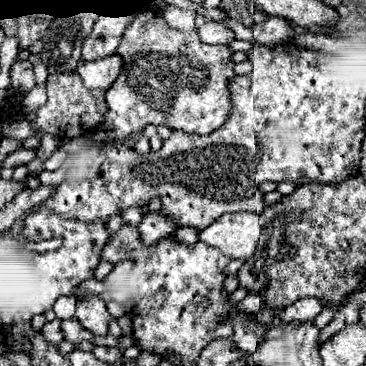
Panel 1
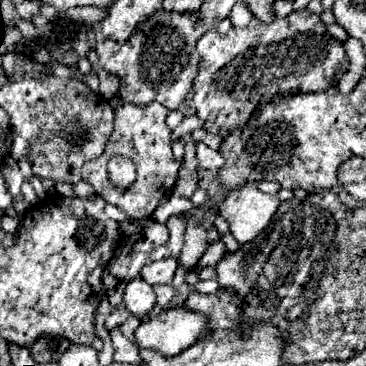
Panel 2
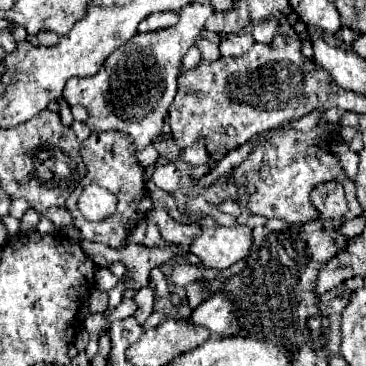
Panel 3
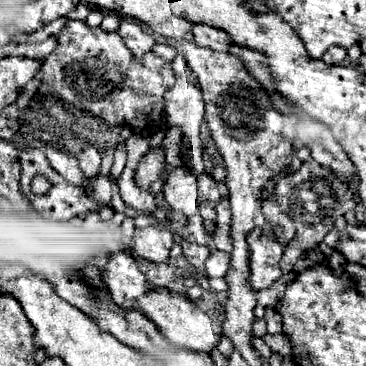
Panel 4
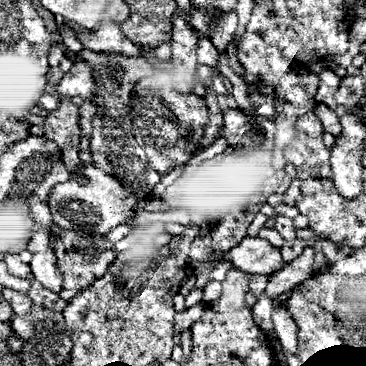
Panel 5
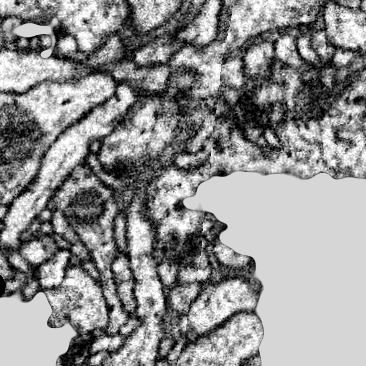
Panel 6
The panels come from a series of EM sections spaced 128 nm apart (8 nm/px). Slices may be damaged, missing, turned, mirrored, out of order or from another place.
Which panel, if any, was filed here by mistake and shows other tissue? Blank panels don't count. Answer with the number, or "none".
5

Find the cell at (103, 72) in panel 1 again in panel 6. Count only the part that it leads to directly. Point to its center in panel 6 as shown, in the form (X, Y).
(203, 30)

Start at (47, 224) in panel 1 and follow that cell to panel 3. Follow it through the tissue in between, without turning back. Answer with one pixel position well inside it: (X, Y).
(28, 315)

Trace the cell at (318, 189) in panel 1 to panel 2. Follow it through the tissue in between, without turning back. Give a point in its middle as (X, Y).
(309, 273)

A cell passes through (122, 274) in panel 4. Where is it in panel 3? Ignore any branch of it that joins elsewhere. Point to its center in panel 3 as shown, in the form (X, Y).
(216, 314)

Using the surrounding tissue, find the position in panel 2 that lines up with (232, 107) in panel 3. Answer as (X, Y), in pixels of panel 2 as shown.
(258, 83)

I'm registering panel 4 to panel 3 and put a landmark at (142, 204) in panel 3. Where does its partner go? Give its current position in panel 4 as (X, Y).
(227, 226)

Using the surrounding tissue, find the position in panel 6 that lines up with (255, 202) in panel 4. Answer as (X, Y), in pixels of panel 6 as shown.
(137, 203)

